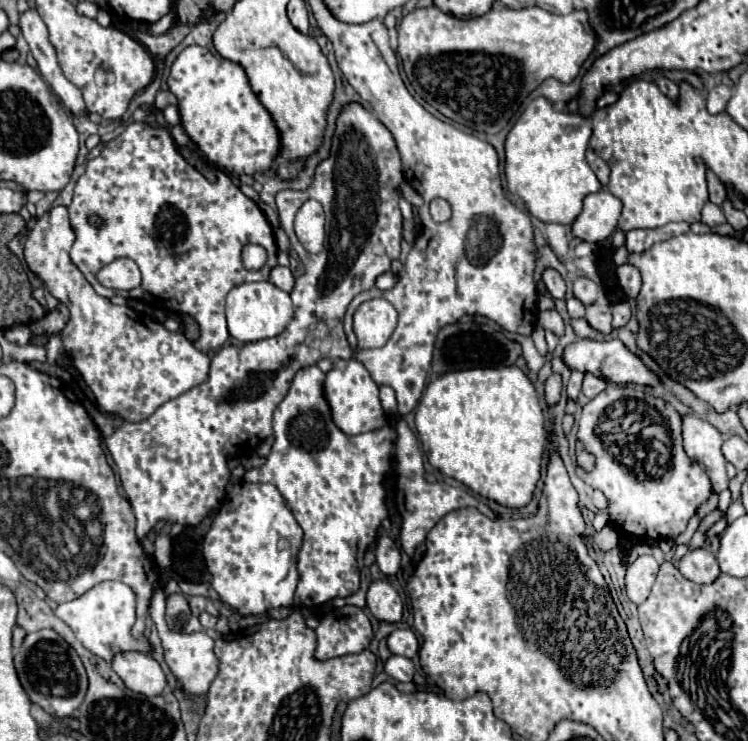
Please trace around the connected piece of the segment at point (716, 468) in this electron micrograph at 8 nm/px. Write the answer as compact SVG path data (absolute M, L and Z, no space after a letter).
M695 414L683 416L683 448L691 460L707 470L715 492L723 492L729 484L721 444L723 436L715 426Z

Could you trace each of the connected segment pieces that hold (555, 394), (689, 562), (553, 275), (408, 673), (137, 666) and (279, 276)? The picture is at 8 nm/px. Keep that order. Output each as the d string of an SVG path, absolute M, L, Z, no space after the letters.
M551 374L551 376L545 380L545 402L549 404L549 408L559 402L561 390L563 390L561 376L559 376L559 374Z
M697 548L697 550L689 550L677 564L679 572L691 580L691 582L699 582L699 584L707 584L713 582L721 570L717 564L717 558L713 552L709 552L707 548Z
M545 270L543 272L543 282L545 282L545 286L547 286L547 290L553 298L559 298L559 300L565 298L567 286L565 286L565 280L559 276L557 270Z
M393 654L393 656L385 662L385 672L387 672L389 676L393 676L395 680L399 680L399 682L411 682L415 668L413 668L413 662L411 662L409 658L405 658L405 656L395 656L395 654Z
M117 652L113 656L111 668L129 690L147 694L147 698L161 694L167 682L161 666L145 652Z
M275 266L275 268L271 270L269 280L271 280L277 288L281 288L281 290L285 290L285 292L291 292L291 288L293 288L293 284L295 284L295 278L293 278L291 270L285 268L285 266Z

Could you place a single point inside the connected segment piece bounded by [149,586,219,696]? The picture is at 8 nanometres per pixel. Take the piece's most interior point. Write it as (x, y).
(190, 657)

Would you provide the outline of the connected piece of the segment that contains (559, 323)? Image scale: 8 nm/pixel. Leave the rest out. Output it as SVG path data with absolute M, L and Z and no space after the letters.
M545 310L545 312L541 312L539 314L539 324L543 328L547 328L547 330L553 330L557 336L561 336L563 334L563 328L565 328L561 316L557 314L557 310Z

